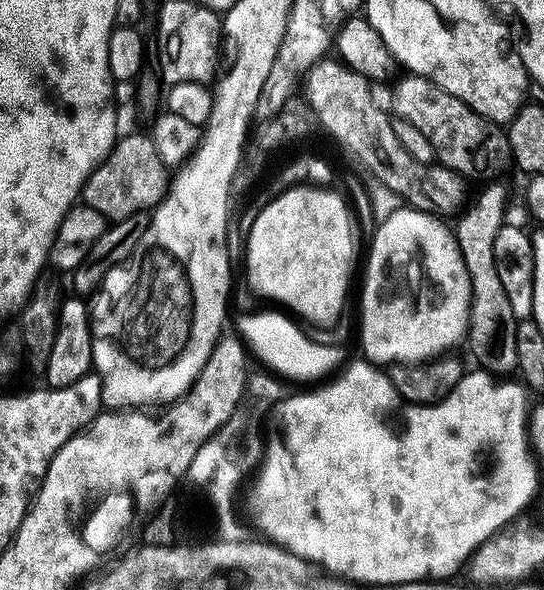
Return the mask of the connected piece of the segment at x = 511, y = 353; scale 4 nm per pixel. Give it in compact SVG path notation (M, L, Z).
M501 184L486 185L489 187L478 196L473 208L466 209L456 219L458 222L457 226L455 225L455 237L461 248L461 254L465 257L473 288L473 304L469 309L467 346L473 349L473 354L477 357L476 365L485 373L494 376L509 376L512 375L509 373L517 370L515 328L519 320L511 312L507 292L503 292L503 284L499 284L499 272L495 272L495 256L493 255L495 236L499 228L507 222L505 190L497 185Z

